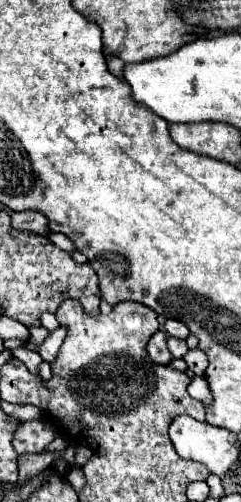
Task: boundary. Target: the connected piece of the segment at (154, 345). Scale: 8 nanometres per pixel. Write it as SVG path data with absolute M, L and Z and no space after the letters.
M156 331L150 341L148 341L148 355L154 363L160 363L160 365L168 365L172 361L172 355L166 347L166 333L162 331Z

